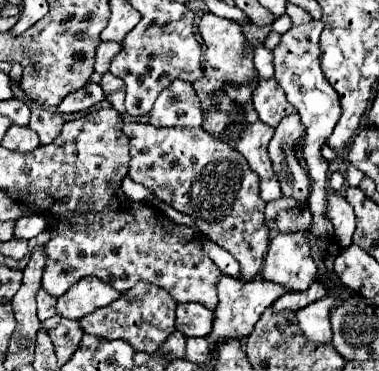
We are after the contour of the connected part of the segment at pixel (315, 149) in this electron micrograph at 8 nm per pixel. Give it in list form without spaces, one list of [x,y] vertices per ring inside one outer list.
[[[310,21],[298,27],[290,27],[280,43],[274,49],[274,69],[276,69],[276,81],[284,89],[288,101],[296,107],[300,113],[300,119],[306,127],[306,135],[302,137],[302,153],[306,159],[306,169],[312,183],[312,195],[308,201],[308,209],[312,213],[312,227],[308,229],[314,237],[334,237],[334,227],[330,225],[330,219],[326,219],[326,197],[328,197],[328,161],[320,155],[322,145],[330,137],[334,125],[338,123],[340,113],[340,101],[334,87],[328,83],[320,69],[320,51],[318,51],[318,37],[322,33],[320,21]]]

